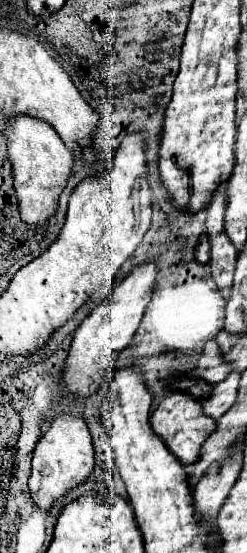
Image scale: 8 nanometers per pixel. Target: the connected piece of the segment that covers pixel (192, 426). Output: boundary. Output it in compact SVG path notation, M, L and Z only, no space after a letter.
M170 392L160 404L158 408L150 414L150 426L152 430L162 438L162 442L166 444L166 448L186 466L192 464L194 460L198 460L200 454L200 446L202 442L216 430L216 422L212 418L206 418L206 414L202 414L202 406L198 406L198 400L188 394L188 392Z

